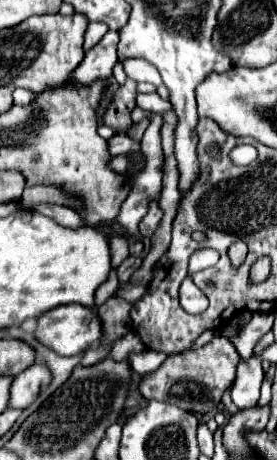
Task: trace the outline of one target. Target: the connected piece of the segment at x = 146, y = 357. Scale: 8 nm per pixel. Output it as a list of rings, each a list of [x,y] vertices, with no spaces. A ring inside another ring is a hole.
[[[141,352],[141,354],[131,354],[127,360],[131,362],[131,368],[141,374],[141,376],[147,376],[151,372],[155,372],[161,362],[167,358],[167,354],[155,354],[155,352]]]

